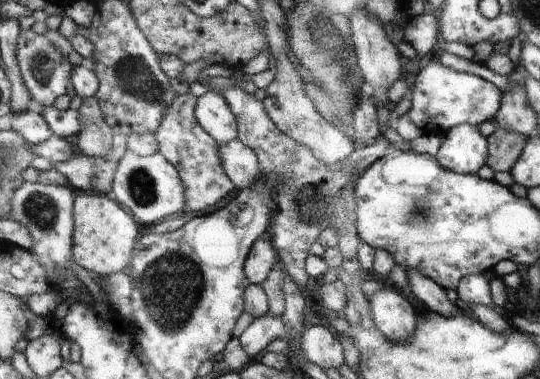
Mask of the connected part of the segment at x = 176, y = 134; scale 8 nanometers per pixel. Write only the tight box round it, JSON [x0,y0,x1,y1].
[155,90,235,214]

